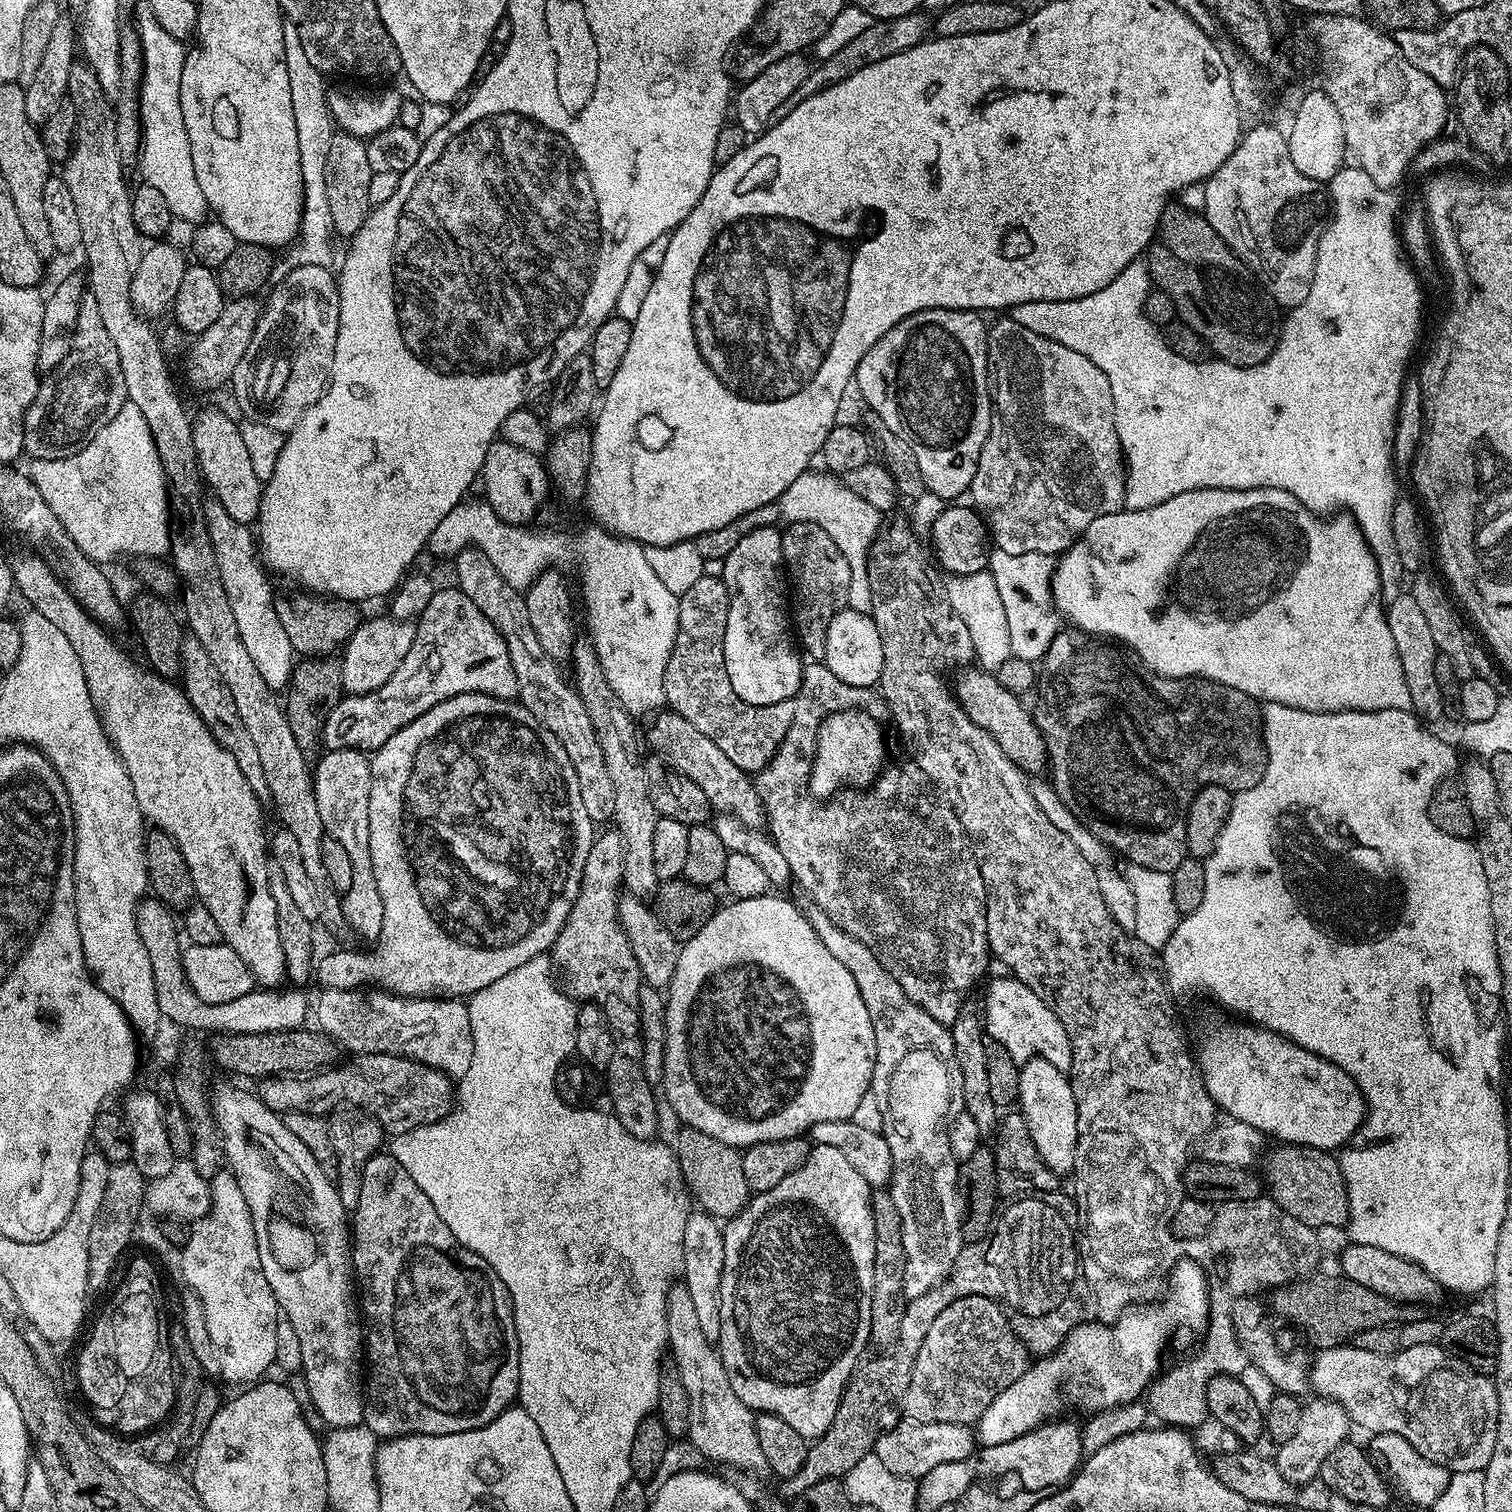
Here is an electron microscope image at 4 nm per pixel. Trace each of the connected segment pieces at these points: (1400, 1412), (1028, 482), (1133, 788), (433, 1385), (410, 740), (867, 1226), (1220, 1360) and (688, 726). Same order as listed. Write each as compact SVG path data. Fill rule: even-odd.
M1439 1343L1427 1344L1426 1346L1410 1346L1410 1350L1395 1352L1389 1356L1382 1354L1370 1354L1370 1350L1362 1350L1355 1346L1337 1346L1334 1348L1322 1348L1315 1353L1310 1364L1310 1388L1317 1397L1333 1400L1346 1410L1349 1421L1360 1428L1365 1428L1368 1434L1385 1432L1386 1434L1398 1434L1422 1454L1430 1462L1442 1466L1449 1474L1454 1472L1483 1472L1486 1462L1490 1462L1490 1454L1494 1451L1494 1442L1498 1435L1498 1392L1495 1379L1491 1375L1474 1370L1464 1360L1447 1352Z
M1004 318L988 330L988 378L992 393L992 421L990 434L986 434L986 442L982 446L982 454L978 454L978 466L974 470L974 478L970 489L971 507L979 512L980 517L988 525L991 543L1009 554L1027 554L1035 551L1055 557L1063 554L1094 522L1094 518L1102 518L1102 514L1114 514L1124 508L1124 453L1118 442L1118 430L1114 426L1114 398L1110 394L1110 378L1086 358L1086 354L1078 354L1078 350L1070 350L1070 346L1062 346L1050 338L1042 338L1042 334L1034 334L1034 330L1026 330L1026 326L1018 326L1010 318Z
M1060 630L1054 640L1050 642L1043 659L1038 664L1036 677L1036 705L1034 719L1044 735L1044 745L1048 751L1050 761L1050 783L1058 798L1081 820L1092 834L1107 844L1115 853L1121 852L1128 864L1146 866L1150 870L1162 870L1171 873L1182 862L1189 859L1186 846L1186 822L1190 802L1198 794L1200 788L1208 784L1217 784L1231 790L1233 793L1246 790L1258 783L1264 777L1268 765L1268 753L1264 751L1264 737L1262 735L1262 712L1257 701L1242 694L1242 690L1234 690L1225 684L1213 680L1199 678L1170 678L1163 674L1145 674L1139 672L1134 665L1119 652L1119 647L1105 642L1100 638L1093 638L1086 632L1079 630Z
M384 1150L368 1159L362 1170L358 1202L350 1216L350 1268L358 1277L359 1291L360 1288L364 1291L362 1316L366 1321L366 1399L363 1424L374 1435L378 1438L391 1438L410 1434L454 1434L474 1430L486 1426L494 1418L498 1418L498 1414L517 1403L520 1395L520 1347L512 1313L512 1300L508 1297L502 1278L498 1278L493 1268L489 1268L474 1250L462 1246L458 1238L450 1234L450 1226L446 1226L438 1210L434 1210L434 1202L430 1202L430 1198L422 1194L418 1182L414 1182L410 1174L406 1174L402 1162L398 1162L398 1158Z
M467 692L466 694L458 694L449 700L438 702L438 706L426 710L426 714L422 714L418 718L414 718L414 722L402 726L383 746L375 749L374 755L370 760L370 767L372 770L372 785L370 786L370 862L374 862L374 878L378 882L378 894L382 894L382 930L380 931L380 939L375 941L374 944L376 953L336 952L333 956L326 957L321 964L319 961L318 980L320 976L321 985L324 988L350 989L359 988L371 982L373 985L389 992L395 992L398 996L467 998L473 996L478 990L490 986L490 982L498 982L498 978L510 974L510 970L518 970L518 966L530 962L530 958L538 958L545 955L552 945L555 944L558 934L570 914L570 910L578 898L578 890L582 882L582 870L586 866L588 845L594 839L594 825L584 809L582 790L578 790L578 774L574 774L574 766L570 766L570 757L566 755L566 746L562 746L562 742L558 742L558 738L554 738L554 734L550 734L550 730L546 730L546 726L542 726L542 722L538 722L538 718L534 718L534 714L530 714L530 710L526 710L523 704L515 699L503 700L497 696L487 696L481 692Z
M812 1144L812 1149L806 1158L806 1162L802 1162L802 1166L798 1170L794 1170L794 1174L789 1174L786 1178L782 1178L782 1182L778 1182L778 1186L774 1186L770 1190L755 1193L749 1199L748 1205L737 1216L731 1217L723 1225L726 1262L722 1266L722 1286L720 1287L720 1309L722 1310L720 1339L718 1341L720 1361L726 1366L726 1374L730 1378L730 1386L734 1386L734 1394L738 1394L738 1398L742 1398L742 1402L747 1408L751 1408L753 1413L756 1414L769 1412L778 1418L782 1418L782 1422L790 1422L790 1426L794 1426L794 1430L798 1430L798 1434L802 1434L804 1439L809 1442L815 1441L816 1437L822 1434L826 1434L830 1422L834 1422L834 1414L840 1405L844 1388L848 1385L848 1379L851 1378L852 1373L856 1371L861 1363L862 1357L865 1355L864 1347L869 1347L870 1344L872 1334L872 1291L874 1290L874 1214L872 1213L872 1189L873 1185L868 1184L866 1178L862 1178L862 1174L858 1174L858 1170L854 1170L854 1166L850 1166L850 1161L846 1159L846 1154L842 1154L842 1150L838 1150L835 1146Z
M1208 1344L1204 1349L1197 1351L1191 1358L1194 1359L1194 1364L1190 1358L1185 1359L1182 1364L1176 1364L1168 1373L1165 1371L1163 1374L1157 1375L1156 1379L1148 1385L1146 1389L1146 1407L1151 1414L1151 1417L1157 1420L1159 1423L1165 1424L1167 1427L1182 1428L1185 1430L1193 1430L1202 1425L1205 1420L1209 1419L1210 1413L1208 1410L1208 1399L1206 1398L1206 1390L1208 1389L1208 1383L1210 1378L1221 1375L1221 1371L1224 1368L1230 1366L1228 1358L1230 1352L1233 1350L1233 1345L1228 1344Z
M660 710L651 717L652 725L648 728L648 744L671 767L678 769L690 782L695 782L702 789L702 794L712 803L719 813L728 813L746 822L752 828L760 828L765 823L764 804L758 798L749 773L743 772L706 734L701 734L691 722L686 722L682 714L671 710Z

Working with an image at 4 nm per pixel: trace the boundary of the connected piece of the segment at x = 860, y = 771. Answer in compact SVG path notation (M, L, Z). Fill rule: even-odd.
M864 710L835 712L820 722L816 757L808 789L817 798L831 798L849 786L867 786L885 767L884 732L874 717Z

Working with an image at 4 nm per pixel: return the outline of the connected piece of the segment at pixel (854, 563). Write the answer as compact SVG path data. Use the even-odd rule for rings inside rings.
M809 470L803 472L786 490L780 495L779 505L781 517L788 524L798 522L812 522L822 526L838 550L842 550L846 562L850 562L850 590L848 591L847 607L859 612L871 613L872 595L870 594L870 578L868 577L868 552L876 540L876 534L882 527L882 513L874 510L870 502L858 498L854 490L844 485L839 475L827 470Z

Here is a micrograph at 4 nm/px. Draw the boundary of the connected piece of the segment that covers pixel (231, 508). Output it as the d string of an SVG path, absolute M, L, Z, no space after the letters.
M208 408L200 411L193 417L192 437L194 438L194 448L196 461L199 463L201 479L203 483L214 492L215 501L220 503L224 510L230 514L239 524L251 525L258 517L260 511L260 500L264 486L262 481L254 472L251 465L250 454L243 443L241 430L237 421L230 420L229 416L218 408Z

